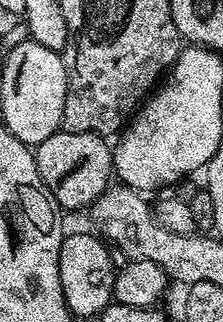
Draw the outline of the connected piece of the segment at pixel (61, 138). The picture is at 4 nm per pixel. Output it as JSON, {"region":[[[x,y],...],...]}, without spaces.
{"region":[[[93,132],[54,133],[46,142],[35,145],[36,165],[42,182],[54,194],[61,209],[83,208],[88,210],[92,204],[107,191],[114,176],[112,148],[109,141]]]}

